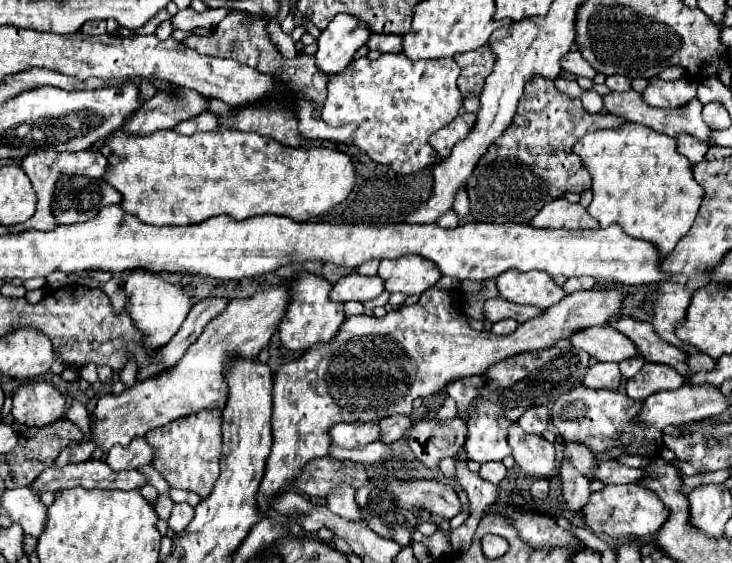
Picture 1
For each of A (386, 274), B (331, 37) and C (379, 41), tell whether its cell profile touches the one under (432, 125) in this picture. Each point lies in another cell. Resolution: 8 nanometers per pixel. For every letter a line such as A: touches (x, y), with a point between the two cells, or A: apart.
A: apart
B: touches (344, 69)
C: touches (391, 52)

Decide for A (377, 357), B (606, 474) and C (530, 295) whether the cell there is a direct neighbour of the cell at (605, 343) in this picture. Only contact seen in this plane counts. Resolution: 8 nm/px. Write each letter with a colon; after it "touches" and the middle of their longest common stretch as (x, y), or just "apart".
A: touches (589, 327)
B: apart
C: apart

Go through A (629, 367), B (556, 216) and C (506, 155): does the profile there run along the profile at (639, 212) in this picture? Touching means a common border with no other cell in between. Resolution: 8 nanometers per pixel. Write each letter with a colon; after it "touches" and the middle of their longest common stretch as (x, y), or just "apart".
A: apart
B: touches (593, 217)
C: touches (581, 158)

